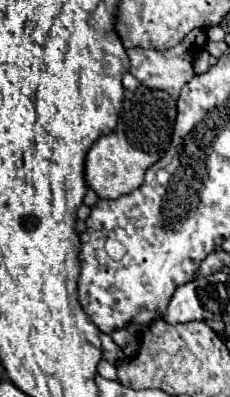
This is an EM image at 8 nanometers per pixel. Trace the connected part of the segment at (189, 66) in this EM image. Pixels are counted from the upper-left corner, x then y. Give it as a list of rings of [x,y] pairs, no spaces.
[[[193,29],[187,39],[183,39],[179,45],[167,49],[167,51],[157,51],[157,49],[141,49],[141,47],[133,47],[133,49],[127,49],[127,55],[129,55],[129,61],[131,61],[131,69],[129,73],[135,75],[145,87],[151,87],[151,89],[161,89],[161,91],[167,91],[173,99],[177,99],[181,87],[193,77],[193,61],[195,57],[203,51],[207,43],[207,35],[203,29]]]

